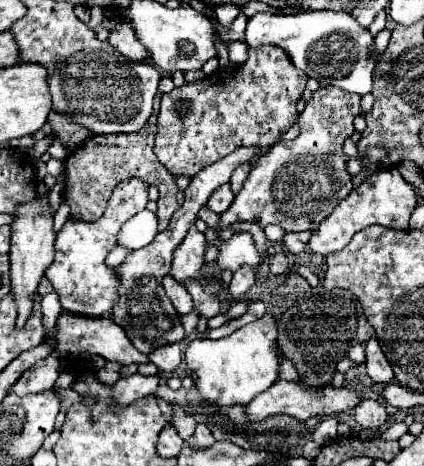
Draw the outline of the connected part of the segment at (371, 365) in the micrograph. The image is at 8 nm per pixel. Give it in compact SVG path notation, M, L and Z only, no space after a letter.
M372 337L366 343L366 361L364 361L364 365L366 365L366 373L376 383L390 383L394 379L392 367L388 363L388 359L384 357L384 353L382 353L380 343L378 343L376 337Z

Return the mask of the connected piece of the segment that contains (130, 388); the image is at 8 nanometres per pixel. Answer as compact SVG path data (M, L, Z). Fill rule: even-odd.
M134 373L130 377L122 377L114 385L114 399L122 405L128 405L140 397L156 393L160 385L160 375L142 375Z

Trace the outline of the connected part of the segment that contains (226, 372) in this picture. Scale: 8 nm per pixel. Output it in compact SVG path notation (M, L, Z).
M266 313L262 319L248 323L222 339L200 337L186 345L184 359L190 373L196 377L196 389L206 403L232 407L248 405L256 395L266 391L278 379L276 359L276 319Z

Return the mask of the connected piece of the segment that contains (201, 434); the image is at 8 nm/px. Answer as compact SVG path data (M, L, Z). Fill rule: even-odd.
M198 425L192 439L194 439L194 443L192 443L194 449L206 449L208 445L214 443L214 435L210 433L210 429L206 425Z

